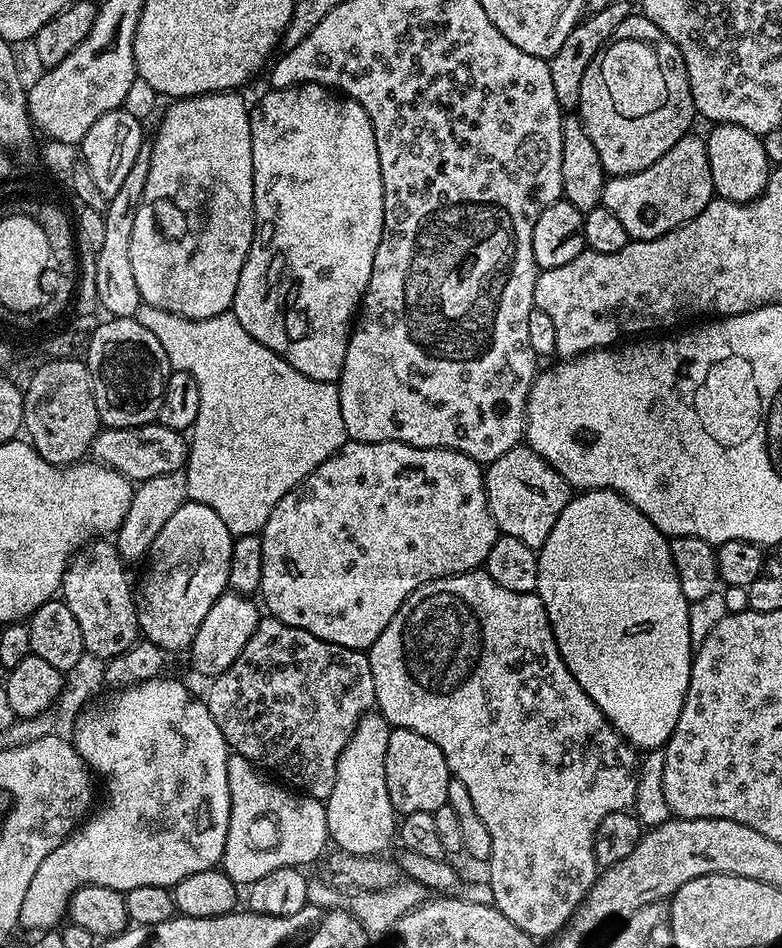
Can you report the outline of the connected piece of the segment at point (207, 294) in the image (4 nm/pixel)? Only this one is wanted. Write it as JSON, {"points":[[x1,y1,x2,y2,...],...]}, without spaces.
{"points":[[232,90,209,92,207,96,185,96,177,99,168,108,168,113,160,120,160,129,156,132,156,140,151,141,150,174,146,174,146,191,142,193,142,206,138,206,138,214,134,217,134,234,130,234,130,267,134,270,134,282,138,285,141,301,150,306,158,306,158,310,173,312,191,320,214,318,218,314,229,311,234,302,234,294,238,290,238,278,242,278,242,266,246,266,246,258,250,254,252,235,256,229,254,214,254,174,252,173,252,151,250,150,250,111,249,105]]}

